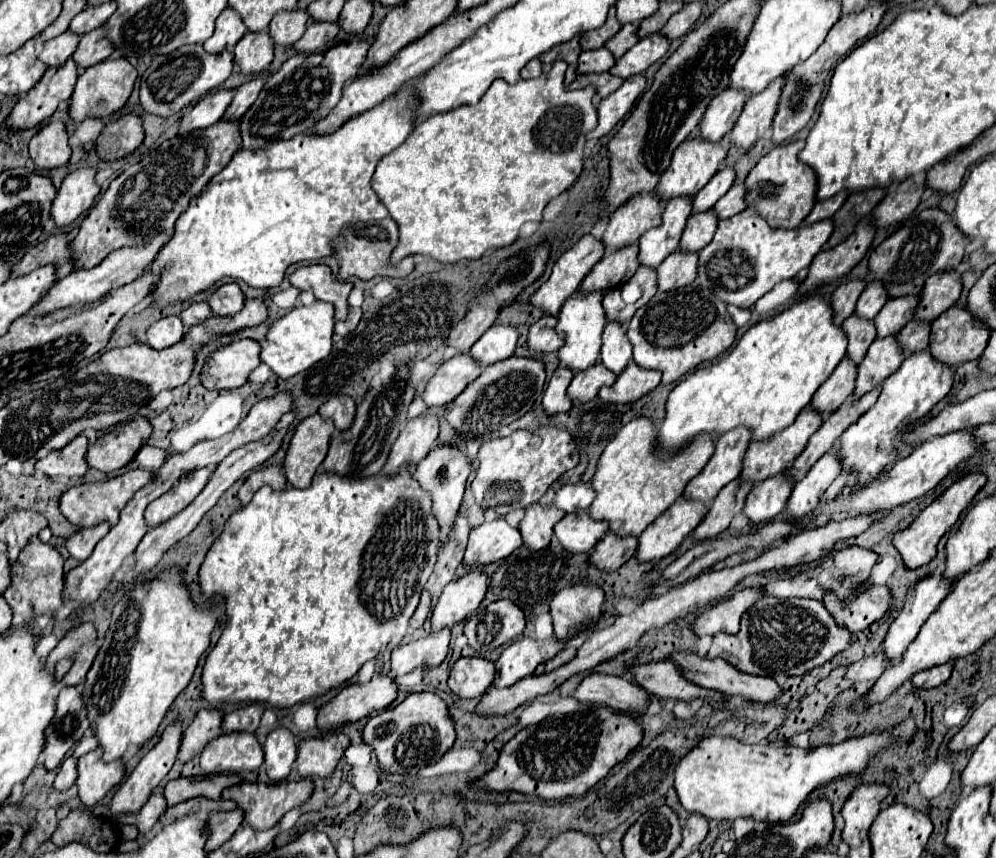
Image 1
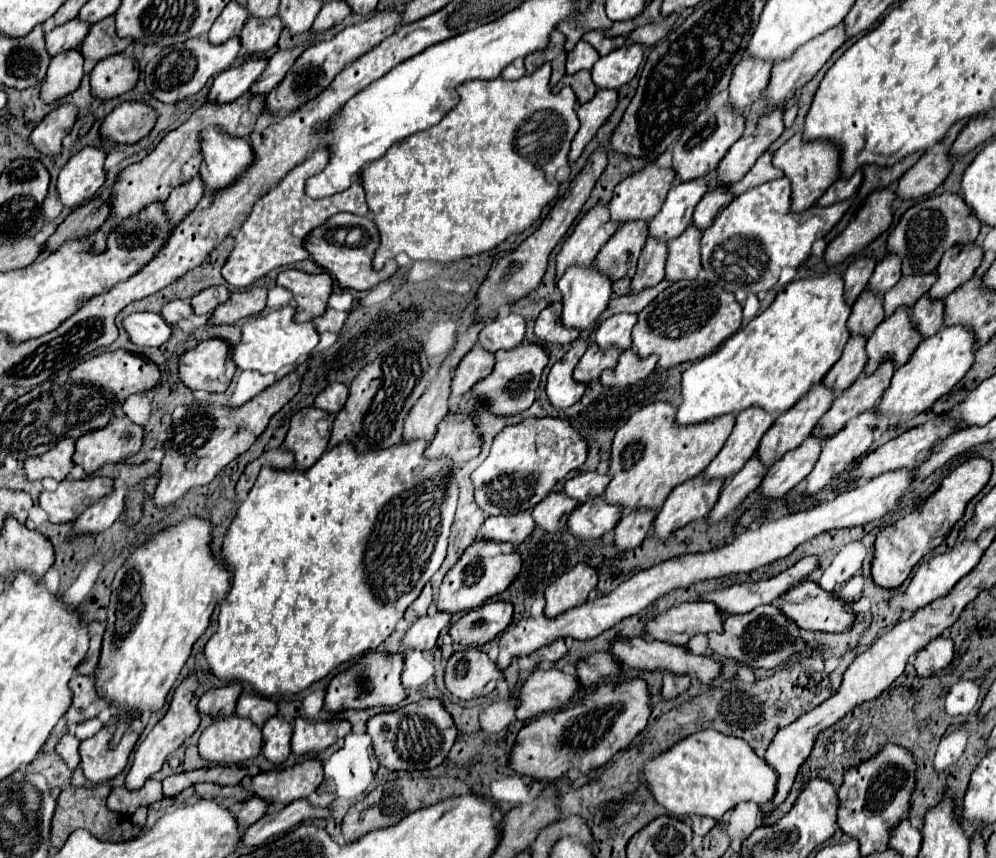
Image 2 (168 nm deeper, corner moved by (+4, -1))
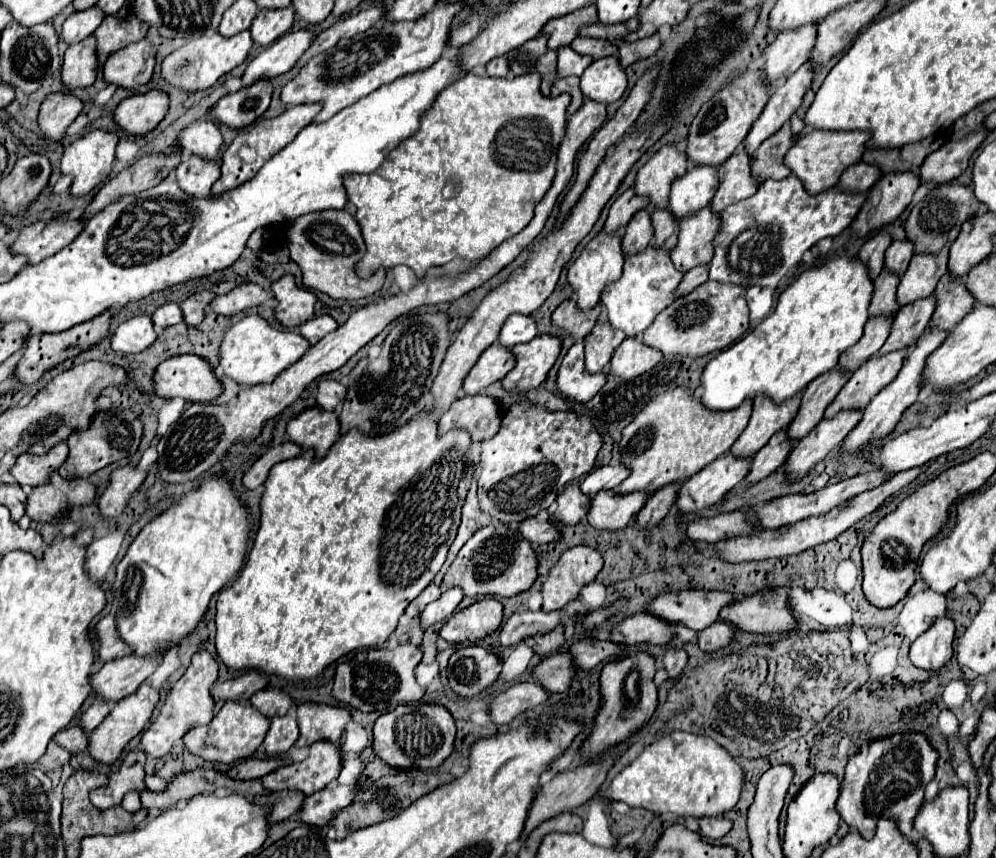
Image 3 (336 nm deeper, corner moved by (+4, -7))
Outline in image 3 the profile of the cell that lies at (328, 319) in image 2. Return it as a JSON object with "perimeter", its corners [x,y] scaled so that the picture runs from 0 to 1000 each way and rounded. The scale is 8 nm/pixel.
{"perimeter":[[[322,366],[322,368],[316,368],[312,373],[308,373],[304,380],[302,380],[302,389],[312,399],[312,401],[318,401],[326,389],[338,385],[338,375],[334,368],[330,366]]]}

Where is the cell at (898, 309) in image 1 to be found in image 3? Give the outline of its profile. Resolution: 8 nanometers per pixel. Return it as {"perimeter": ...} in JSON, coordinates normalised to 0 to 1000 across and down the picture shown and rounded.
{"perimeter":[[[953,289],[943,296],[919,296],[901,336],[901,354],[909,357],[937,343],[943,324],[951,317]]]}

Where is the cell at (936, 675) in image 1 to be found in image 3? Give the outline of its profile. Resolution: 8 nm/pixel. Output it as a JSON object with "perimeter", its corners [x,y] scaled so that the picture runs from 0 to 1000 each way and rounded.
{"perimeter":[[[951,718],[941,720],[937,730],[915,751],[915,772],[925,781],[943,781],[951,776],[951,772],[957,767],[957,744],[957,723]]]}

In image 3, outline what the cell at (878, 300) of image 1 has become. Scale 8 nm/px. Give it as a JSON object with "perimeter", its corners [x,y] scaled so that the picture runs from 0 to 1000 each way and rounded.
{"perimeter":[[[911,280],[905,282],[897,282],[891,294],[889,294],[889,312],[901,322],[909,319],[913,303],[917,298],[917,284]]]}

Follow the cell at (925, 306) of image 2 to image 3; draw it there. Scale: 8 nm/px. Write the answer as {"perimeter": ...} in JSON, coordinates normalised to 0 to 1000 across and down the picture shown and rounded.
{"perimeter":[[[949,319],[943,326],[937,345],[941,350],[941,357],[935,375],[937,380],[941,380],[941,385],[957,385],[957,380],[965,375],[965,371],[973,366],[973,361],[977,361],[977,345],[971,340],[967,324],[955,324],[953,319]]]}

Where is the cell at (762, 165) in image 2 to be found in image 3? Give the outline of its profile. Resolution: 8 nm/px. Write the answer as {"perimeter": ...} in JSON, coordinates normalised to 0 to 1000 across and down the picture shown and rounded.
{"perimeter":[[[788,145],[782,154],[772,159],[760,172],[760,177],[756,182],[756,193],[754,193],[756,207],[762,207],[762,212],[766,212],[770,207],[776,207],[776,210],[790,207],[794,200],[788,196],[786,182],[796,170],[796,166],[798,163],[796,163],[796,156],[792,152],[792,145]]]}

